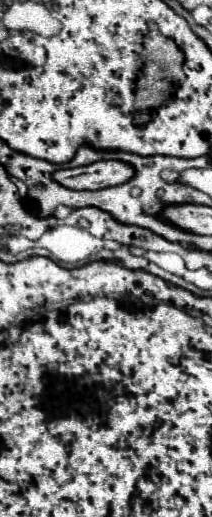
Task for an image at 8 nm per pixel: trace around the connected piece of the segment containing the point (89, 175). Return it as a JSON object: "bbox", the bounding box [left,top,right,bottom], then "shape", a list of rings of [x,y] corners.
{"bbox":[53,161,135,189],"shape":[[[95,161],[75,169],[59,169],[53,179],[69,189],[105,189],[129,181],[135,175],[133,165],[125,161]]]}

